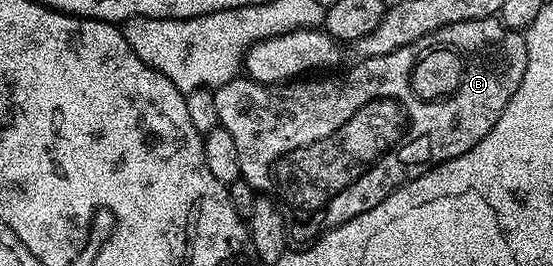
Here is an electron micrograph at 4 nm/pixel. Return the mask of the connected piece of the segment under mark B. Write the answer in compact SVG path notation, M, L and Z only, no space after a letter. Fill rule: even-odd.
M499 17L483 18L482 20L466 20L458 24L450 24L406 48L398 48L398 52L390 52L386 56L374 56L373 58L359 59L349 68L345 74L340 74L337 78L320 78L324 76L312 76L307 80L289 80L279 84L269 84L266 82L253 82L247 76L237 76L231 78L226 84L215 87L212 90L214 96L214 108L216 109L216 121L219 129L228 130L230 137L234 139L235 146L238 147L238 164L240 165L241 179L248 182L256 192L264 196L271 196L278 203L280 211L284 213L288 237L296 244L311 244L320 235L331 230L334 226L341 226L354 216L362 216L362 212L370 212L370 208L378 208L386 196L390 196L400 186L405 186L412 178L422 176L431 170L433 166L439 166L442 162L448 162L451 158L462 156L502 116L506 104L510 104L510 96L518 92L518 84L522 84L522 76L526 72L528 63L528 39L519 30L511 30L500 21ZM416 70L416 82L424 86L424 90L416 91L412 87L412 73Z

